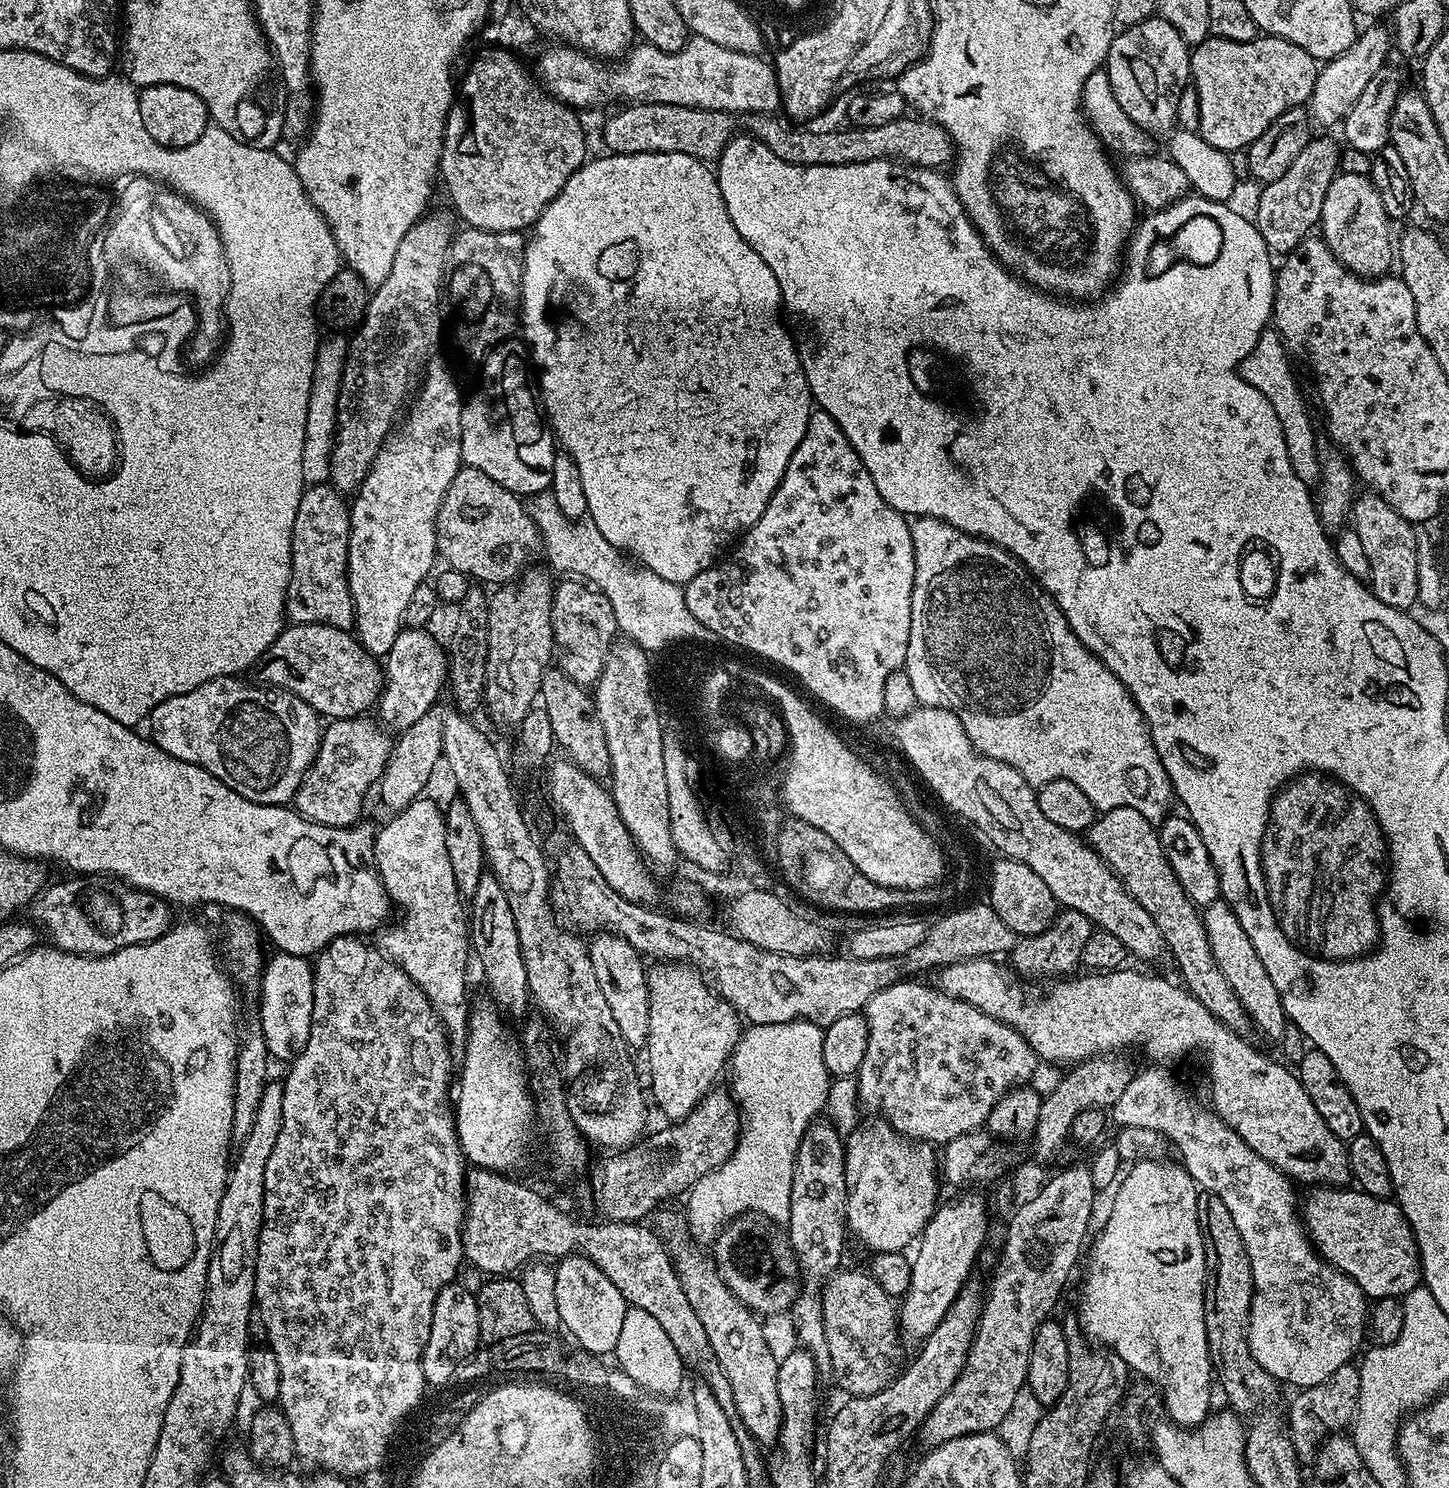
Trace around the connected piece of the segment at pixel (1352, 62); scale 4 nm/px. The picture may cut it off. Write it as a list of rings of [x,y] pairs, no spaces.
[[[1387,23],[1372,24],[1368,29],[1357,35],[1355,43],[1350,50],[1346,50],[1341,56],[1327,61],[1316,73],[1316,85],[1312,91],[1310,101],[1310,116],[1313,121],[1320,124],[1339,125],[1344,115],[1358,102],[1362,90],[1370,86],[1370,82],[1385,67],[1388,55],[1393,55],[1394,41]]]

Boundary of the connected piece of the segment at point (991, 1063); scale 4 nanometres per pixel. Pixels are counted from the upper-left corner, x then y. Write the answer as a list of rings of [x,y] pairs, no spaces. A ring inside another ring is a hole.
[[[901,982],[874,994],[862,1015],[868,1023],[866,1058],[856,1085],[860,1104],[879,1114],[896,1132],[909,1140],[933,1146],[949,1144],[954,1138],[983,1129],[990,1110],[1011,1088],[1024,1086],[1036,1072],[1038,1057],[1021,1032],[990,1018],[982,1010],[950,998],[939,987]]]

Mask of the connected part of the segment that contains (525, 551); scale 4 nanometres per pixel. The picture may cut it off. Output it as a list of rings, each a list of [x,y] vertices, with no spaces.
[[[461,467],[450,490],[444,495],[444,501],[436,519],[436,550],[439,559],[445,560],[444,564],[449,569],[463,572],[473,581],[485,580],[486,583],[492,584],[491,586],[503,586],[515,581],[523,573],[520,571],[531,562],[532,555],[535,552],[539,553],[541,548],[540,530],[534,518],[530,518],[525,501],[510,490],[498,486],[494,478],[486,478],[482,470]]]

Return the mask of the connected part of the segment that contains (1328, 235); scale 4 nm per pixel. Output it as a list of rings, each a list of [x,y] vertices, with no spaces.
[[[1337,173],[1330,184],[1330,189],[1326,192],[1320,221],[1322,239],[1330,246],[1331,252],[1348,268],[1348,271],[1365,278],[1387,275],[1391,271],[1390,266],[1392,264],[1393,267],[1396,254],[1394,232],[1392,236],[1390,230],[1392,221],[1386,214],[1382,198],[1378,196],[1376,187],[1373,186],[1369,175]]]

